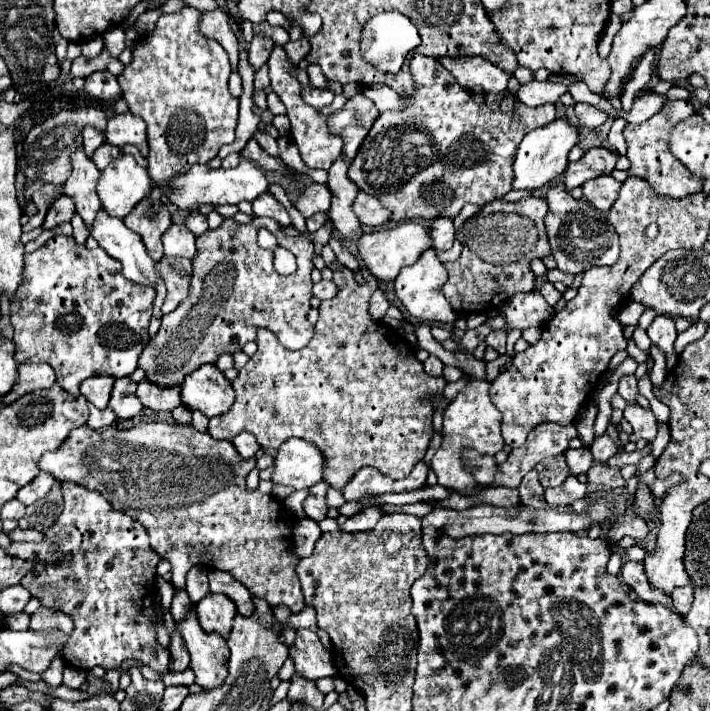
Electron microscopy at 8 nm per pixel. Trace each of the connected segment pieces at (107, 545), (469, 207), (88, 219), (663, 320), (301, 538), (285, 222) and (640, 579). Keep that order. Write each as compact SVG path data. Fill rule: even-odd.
M62 482L64 496L64 512L60 518L44 532L48 536L46 542L14 542L6 548L8 554L18 558L38 558L46 560L46 566L32 568L24 578L22 586L30 588L30 594L36 596L42 606L60 610L74 620L74 632L70 634L68 646L62 652L62 658L82 670L102 666L104 670L118 670L122 662L136 660L154 672L166 672L170 662L170 654L162 646L156 644L156 634L150 626L154 616L154 594L156 594L156 564L160 556L150 548L146 530L138 520L116 512L102 500L100 492L86 492L86 488L70 482ZM50 542L56 542L58 548L52 548Z
M470 203L466 204L461 210L461 212L452 219L455 230L460 230L462 225L472 216L474 216L474 214L476 214L479 210L481 210L482 207L483 205L475 205Z
M80 148L72 156L72 174L64 184L64 194L74 196L76 200L76 212L84 218L84 224L88 230L92 230L96 214L102 210L102 202L98 198L96 186L100 180L98 168L92 164L92 160L84 154Z
M656 316L650 328L646 330L652 344L658 346L666 354L666 368L672 370L678 364L678 354L674 350L674 340L678 336L674 320L670 316Z
M302 518L296 522L294 526L294 542L298 544L298 556L310 556L314 552L316 540L322 536L320 526L310 520L310 518Z
M266 192L266 196L258 196L258 200L252 202L252 208L254 208L254 216L268 216L280 222L282 226L292 226L290 214L270 192Z
M628 560L628 562L622 566L622 578L624 578L624 582L626 582L642 600L672 608L670 596L666 596L666 594L662 594L662 592L654 592L654 588L650 588L650 584L646 584L644 562Z

